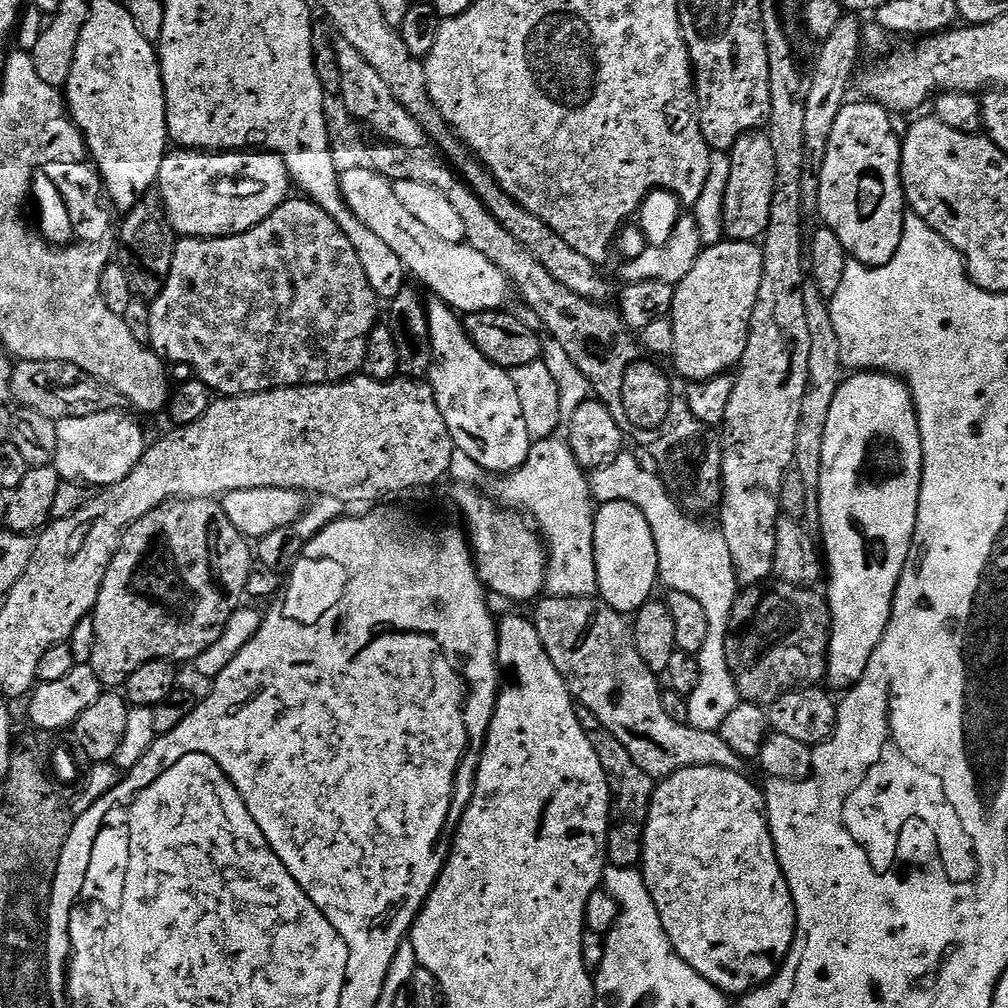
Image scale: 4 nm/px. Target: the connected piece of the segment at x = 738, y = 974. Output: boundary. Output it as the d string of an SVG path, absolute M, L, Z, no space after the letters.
M683 768L672 776L663 777L652 793L652 805L648 815L648 825L644 831L644 854L642 857L644 881L654 898L654 904L662 918L662 926L670 938L672 948L702 978L706 978L725 994L753 992L755 988L774 979L784 960L792 952L792 944L798 935L796 930L796 907L790 886L784 877L780 859L776 853L776 843L768 825L768 809L764 807L764 794L755 788L740 772L728 768Z

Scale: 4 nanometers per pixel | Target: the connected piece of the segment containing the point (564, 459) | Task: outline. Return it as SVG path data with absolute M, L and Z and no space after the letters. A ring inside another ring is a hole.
M549 434L544 440L535 441L528 455L528 461L517 468L515 472L496 474L490 479L490 473L478 466L470 454L456 451L450 460L448 476L456 479L460 486L484 486L487 480L487 491L499 500L506 508L519 510L527 514L534 521L535 527L542 533L542 539L548 549L548 582L547 591L553 596L596 596L600 583L596 569L596 555L594 554L594 526L596 525L597 505L592 499L592 486L585 469L574 458L572 447L567 439L560 434Z

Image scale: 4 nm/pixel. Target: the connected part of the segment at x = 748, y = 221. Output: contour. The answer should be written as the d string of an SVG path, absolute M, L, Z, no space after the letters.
M767 131L748 132L730 149L730 174L724 195L724 236L759 241L772 221L776 197L776 147Z

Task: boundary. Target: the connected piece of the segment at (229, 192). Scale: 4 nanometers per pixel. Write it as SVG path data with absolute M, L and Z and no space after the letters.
M173 147L164 155L162 170L158 170L158 195L164 203L173 230L177 237L213 240L223 236L237 236L258 226L274 210L289 199L293 191L292 175L284 165L284 158L275 152L263 150L237 150L234 152L202 152L195 148Z

